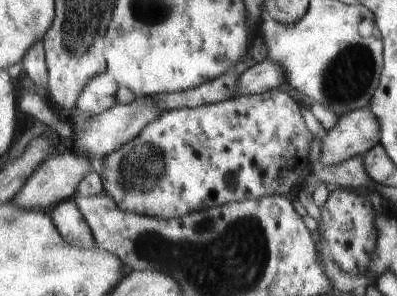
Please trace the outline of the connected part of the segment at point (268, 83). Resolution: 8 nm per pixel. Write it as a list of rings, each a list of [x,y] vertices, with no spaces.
[[[269,59],[250,66],[237,77],[236,89],[233,98],[263,94],[271,89],[277,89],[285,82],[280,65],[276,65]]]

